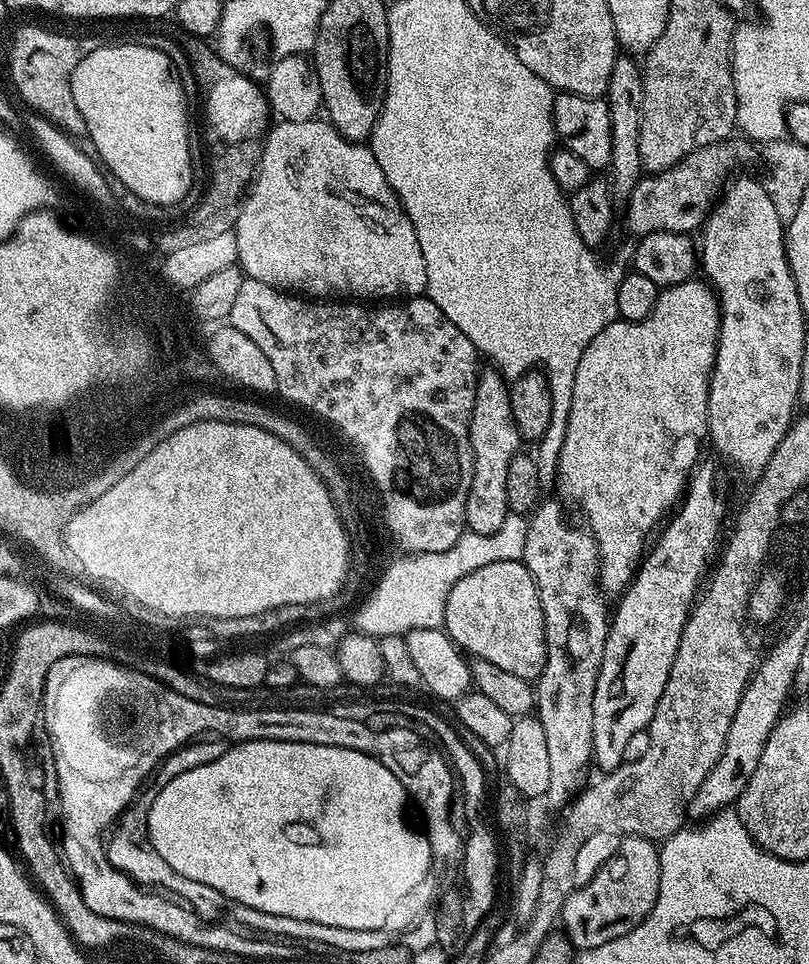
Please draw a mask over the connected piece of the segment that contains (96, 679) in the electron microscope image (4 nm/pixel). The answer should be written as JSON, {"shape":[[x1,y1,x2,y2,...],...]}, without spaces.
{"shape":[[67,656,58,658,58,662,54,662,50,666,44,683,42,728,43,724,45,730,48,731,48,740,52,743,52,764,56,767,56,788,60,791,59,835,76,832,76,836,96,836,96,848,106,848,104,835,107,833,107,828,109,827,109,831,125,815,126,809,133,803,131,800,138,796,144,781,152,775,155,765,170,754,174,754,175,751,184,751,187,748,204,744,204,740,200,740,200,736,208,736,208,740,216,740,216,728,220,728,220,724,216,724,216,708,214,706,202,706,202,702,194,702,190,698,178,694,172,688,157,682,147,671,133,670,131,667,121,666,110,659,101,659,95,656]]}

